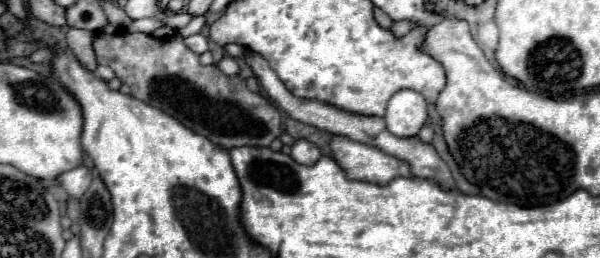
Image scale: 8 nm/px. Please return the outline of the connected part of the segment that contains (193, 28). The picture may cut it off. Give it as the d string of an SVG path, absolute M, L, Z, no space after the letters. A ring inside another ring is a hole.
M196 16L196 18L192 18L192 22L186 26L186 28L182 28L182 30L176 30L180 36L192 36L192 34L198 34L200 30L202 30L202 26L206 26L206 20L204 20L204 16Z

